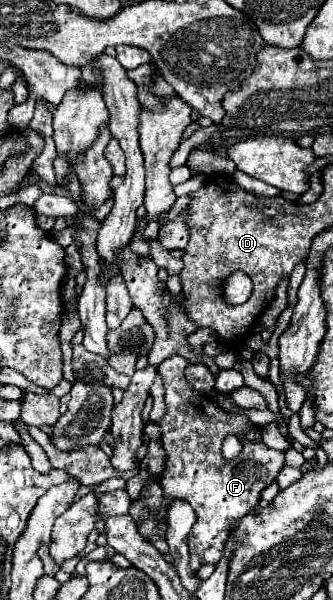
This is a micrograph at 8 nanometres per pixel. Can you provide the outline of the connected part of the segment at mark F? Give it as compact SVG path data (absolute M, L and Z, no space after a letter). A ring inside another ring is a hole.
M173 355L169 359L165 359L159 365L159 373L163 375L163 383L165 383L165 415L157 421L159 431L161 431L161 445L167 453L165 457L165 467L161 473L161 487L163 487L163 499L185 499L195 515L197 521L193 525L193 529L189 531L189 555L191 555L191 567L197 573L201 565L217 565L221 555L223 555L223 547L229 535L229 527L233 527L233 523L241 517L245 517L261 499L261 491L275 481L277 473L283 469L285 465L285 455L283 451L275 451L269 449L265 443L251 443L245 439L245 431L251 425L251 421L245 415L235 415L235 413L225 413L223 409L217 407L217 403L213 403L209 397L199 395L197 391L193 391L187 385L187 379L183 375L183 369L189 365L189 361L185 357ZM227 435L235 435L241 439L243 443L243 451L235 457L235 459L225 459L221 455L221 443Z

